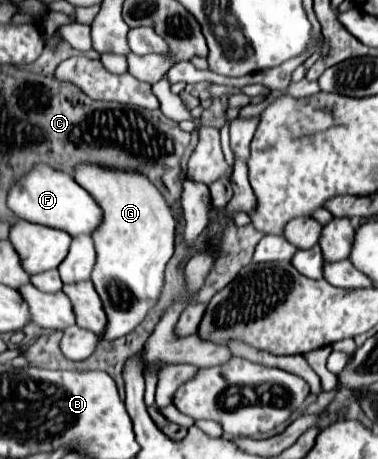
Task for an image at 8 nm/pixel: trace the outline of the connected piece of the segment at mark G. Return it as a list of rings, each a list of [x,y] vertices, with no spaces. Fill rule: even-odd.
[[[79,165],[75,171],[77,171],[75,179],[79,181],[79,185],[85,191],[89,191],[103,209],[103,223],[93,233],[93,241],[97,249],[97,263],[95,263],[91,281],[99,297],[103,299],[103,307],[109,319],[109,325],[103,337],[117,339],[137,329],[137,325],[141,325],[141,321],[149,315],[149,311],[157,305],[161,297],[163,281],[165,281],[165,267],[169,259],[173,257],[173,249],[175,249],[175,221],[163,195],[141,173],[109,171],[99,165]]]

